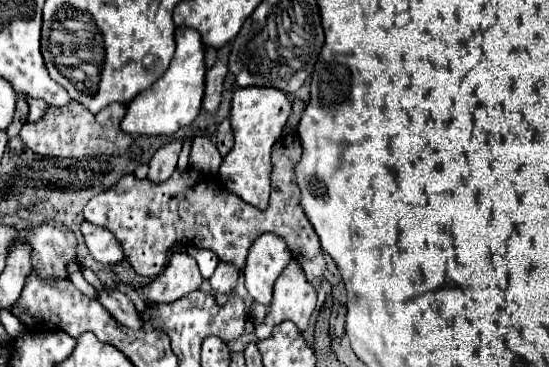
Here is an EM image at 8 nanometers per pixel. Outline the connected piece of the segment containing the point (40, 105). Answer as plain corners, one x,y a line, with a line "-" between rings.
27,99
27,101
29,101
29,121
37,123
39,119
43,119
49,105
43,103
43,99

